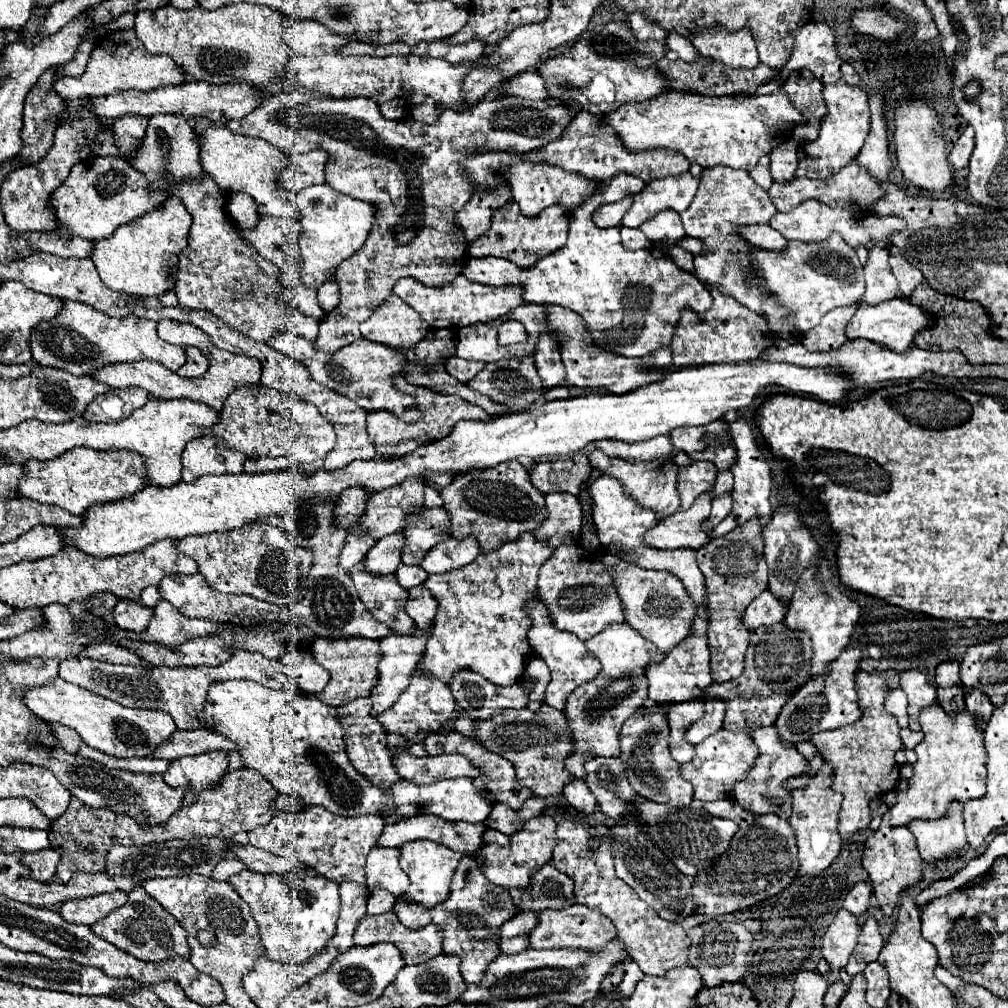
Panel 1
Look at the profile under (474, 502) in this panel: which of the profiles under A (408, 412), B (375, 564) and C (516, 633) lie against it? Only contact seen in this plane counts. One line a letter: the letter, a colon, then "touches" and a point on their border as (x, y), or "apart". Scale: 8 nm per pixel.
A: apart
B: apart
C: touches (506, 542)

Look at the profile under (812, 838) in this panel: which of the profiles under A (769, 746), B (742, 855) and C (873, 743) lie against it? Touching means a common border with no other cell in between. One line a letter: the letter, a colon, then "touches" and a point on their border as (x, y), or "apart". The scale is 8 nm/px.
A: touches (791, 804)
B: touches (796, 845)
C: touches (842, 798)

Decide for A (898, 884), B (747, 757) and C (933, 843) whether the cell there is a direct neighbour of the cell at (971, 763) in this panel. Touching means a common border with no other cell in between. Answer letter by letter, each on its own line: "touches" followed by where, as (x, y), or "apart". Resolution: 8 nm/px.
A: touches (894, 826)
B: apart
C: touches (938, 818)

